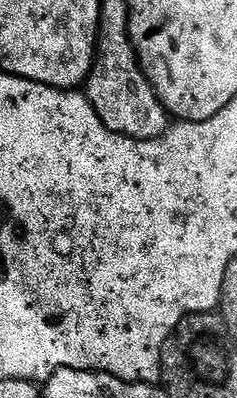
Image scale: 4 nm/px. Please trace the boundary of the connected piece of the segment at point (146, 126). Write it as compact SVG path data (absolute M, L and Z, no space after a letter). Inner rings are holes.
M113 39L105 50L100 50L99 64L87 78L87 99L99 119L113 133L122 133L124 137L133 137L137 141L149 141L160 137L170 128L171 117L161 98L157 96L146 72L135 63L135 53L128 44L120 45L120 40ZM101 61L101 66L100 65Z

